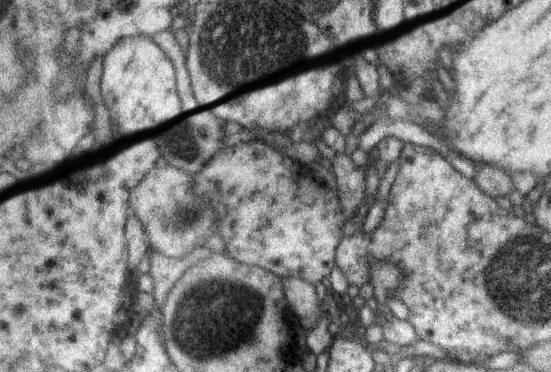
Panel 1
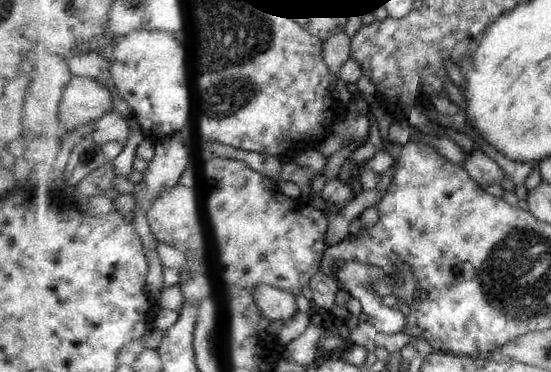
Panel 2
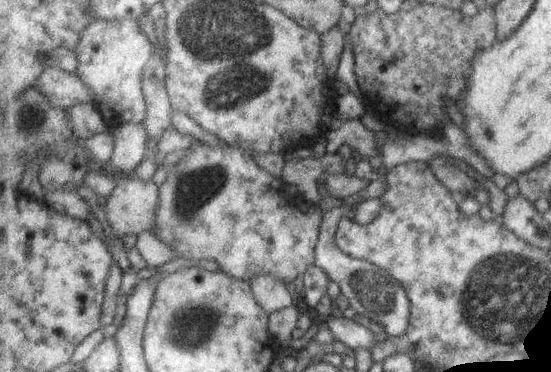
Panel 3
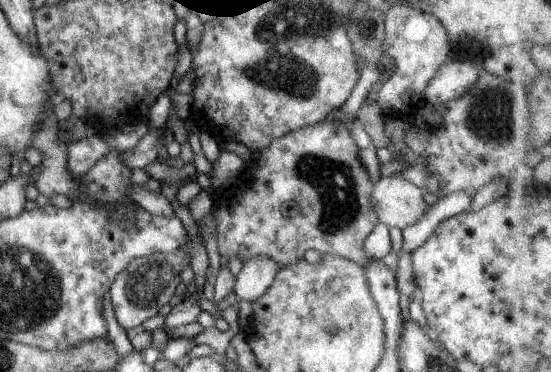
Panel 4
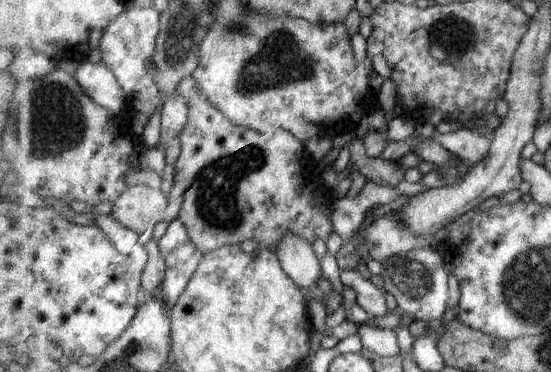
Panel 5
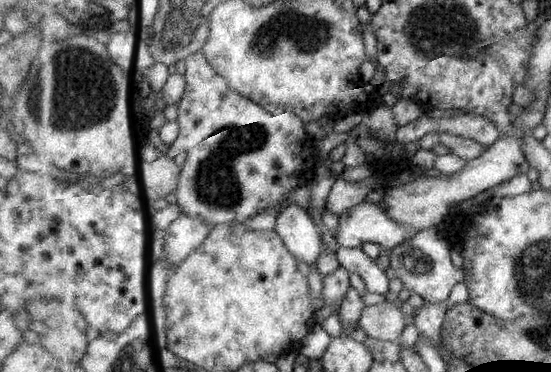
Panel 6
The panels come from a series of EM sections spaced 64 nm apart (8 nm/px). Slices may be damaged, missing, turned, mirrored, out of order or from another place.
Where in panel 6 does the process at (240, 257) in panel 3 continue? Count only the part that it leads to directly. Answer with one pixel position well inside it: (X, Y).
(250, 150)

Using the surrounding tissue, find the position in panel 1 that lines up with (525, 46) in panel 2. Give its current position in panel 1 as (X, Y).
(529, 53)

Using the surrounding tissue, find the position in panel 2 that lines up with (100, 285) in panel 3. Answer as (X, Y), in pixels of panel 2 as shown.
(142, 292)

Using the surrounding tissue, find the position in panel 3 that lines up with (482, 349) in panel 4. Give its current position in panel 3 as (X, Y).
(41, 352)

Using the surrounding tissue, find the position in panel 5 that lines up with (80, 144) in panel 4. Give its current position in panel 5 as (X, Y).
(478, 138)

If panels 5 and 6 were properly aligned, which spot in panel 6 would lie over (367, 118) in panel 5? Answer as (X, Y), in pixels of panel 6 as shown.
(372, 103)

